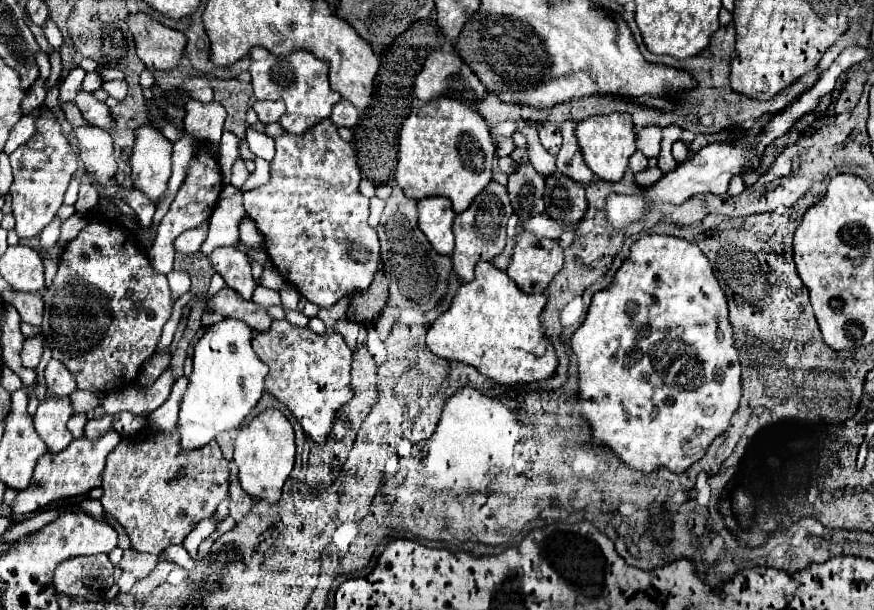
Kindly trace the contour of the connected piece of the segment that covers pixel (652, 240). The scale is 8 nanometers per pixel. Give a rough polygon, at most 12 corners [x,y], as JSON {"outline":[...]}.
{"outline":[[645,235],[571,337],[581,419],[683,473],[741,397],[695,243]]}

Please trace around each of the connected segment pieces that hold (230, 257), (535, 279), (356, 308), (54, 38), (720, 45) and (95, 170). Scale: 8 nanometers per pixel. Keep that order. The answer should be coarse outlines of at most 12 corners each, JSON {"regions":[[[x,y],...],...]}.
{"regions":[[[235,247],[211,253],[227,287],[251,299],[257,287],[247,255]],[[521,235],[507,275],[543,293],[563,265],[559,241]],[[377,271],[349,301],[347,319],[371,323],[385,307],[387,277]],[[51,19],[45,21],[43,33],[49,45],[59,49],[63,43],[59,27]],[[723,25],[711,37],[715,59],[735,51],[735,25]],[[73,127],[79,157],[115,195],[117,165],[111,135],[97,127]]]}

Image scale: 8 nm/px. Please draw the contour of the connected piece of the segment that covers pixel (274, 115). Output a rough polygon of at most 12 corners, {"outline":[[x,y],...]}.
{"outline":[[255,101],[261,123],[277,123],[283,115],[279,101]]}

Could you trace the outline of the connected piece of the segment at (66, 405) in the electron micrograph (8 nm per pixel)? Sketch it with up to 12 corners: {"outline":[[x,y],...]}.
{"outline":[[47,393],[33,425],[51,453],[73,441],[69,397]]}

